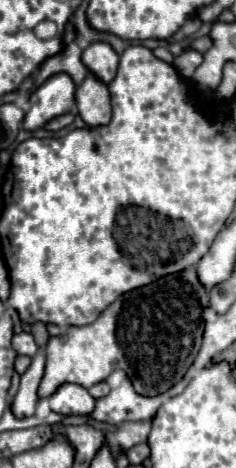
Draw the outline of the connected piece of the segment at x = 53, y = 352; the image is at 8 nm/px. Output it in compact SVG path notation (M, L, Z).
M194 270L164 276L164 280L156 284L120 296L120 300L110 304L96 322L88 326L70 326L64 336L50 338L38 398L50 398L62 384L90 388L104 382L114 370L124 370L134 390L142 396L168 392L184 378L200 350L204 304L208 304L208 292L198 282Z

